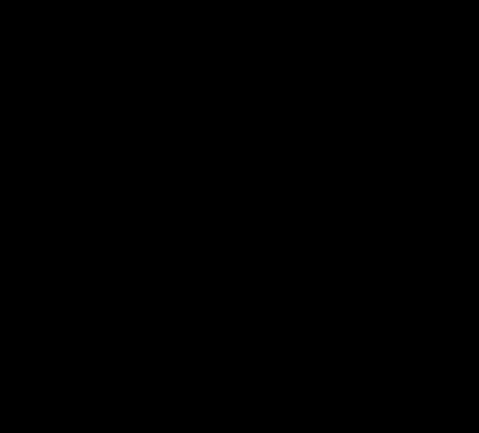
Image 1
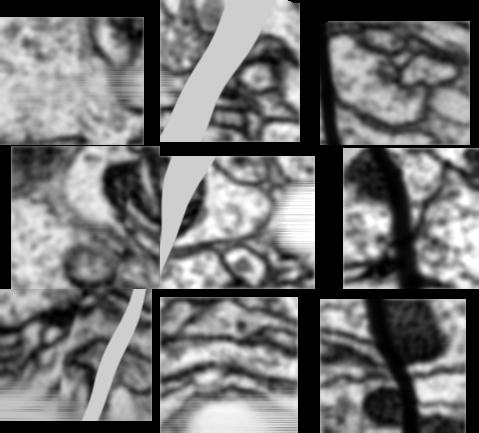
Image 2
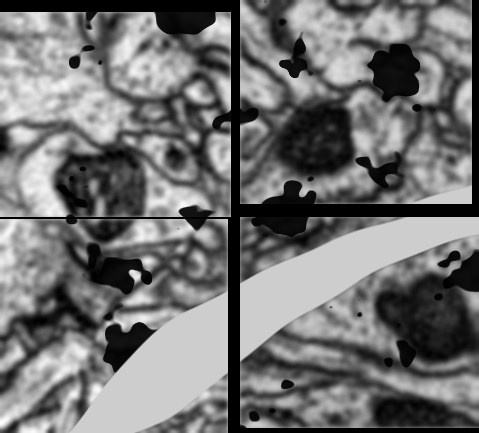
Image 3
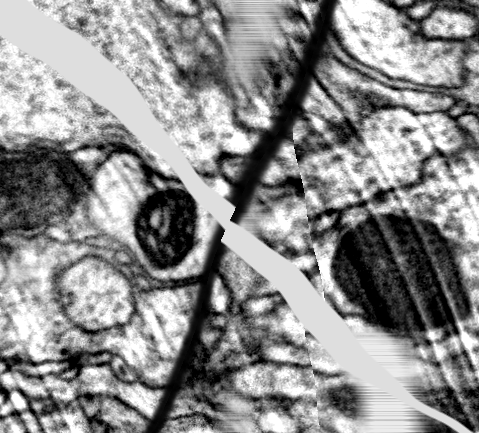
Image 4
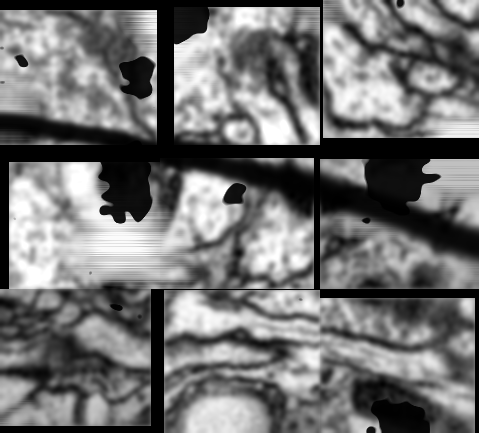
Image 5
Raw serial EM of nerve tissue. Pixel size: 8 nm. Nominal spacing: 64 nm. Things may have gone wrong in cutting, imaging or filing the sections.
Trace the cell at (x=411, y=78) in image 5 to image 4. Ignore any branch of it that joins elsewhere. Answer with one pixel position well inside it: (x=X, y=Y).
(x=445, y=23)

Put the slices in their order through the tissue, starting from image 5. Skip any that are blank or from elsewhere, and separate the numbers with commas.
5, 3, 2, 4

